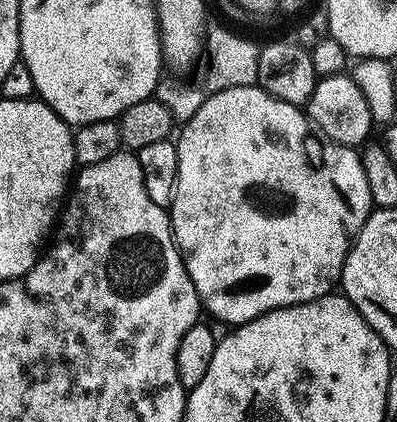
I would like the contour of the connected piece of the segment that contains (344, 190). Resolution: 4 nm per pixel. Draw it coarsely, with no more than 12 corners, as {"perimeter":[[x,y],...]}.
{"perimeter":[[259,85],[175,140],[172,235],[239,325],[341,282],[360,155]]}

